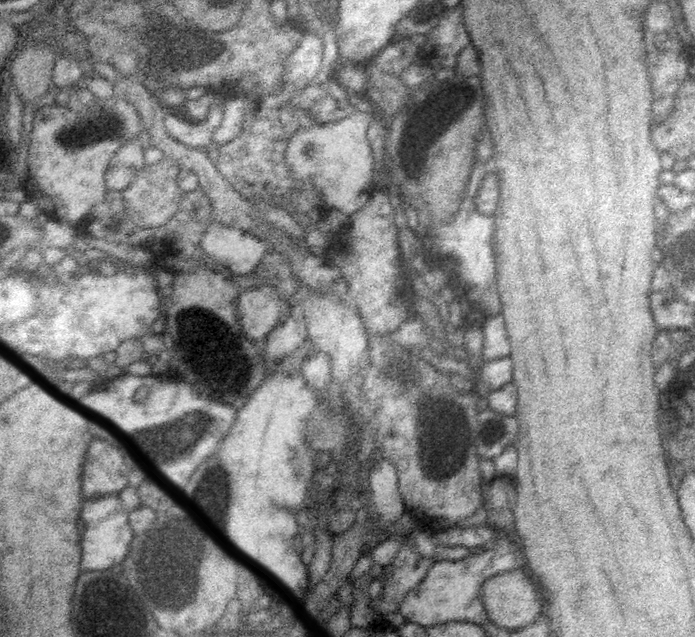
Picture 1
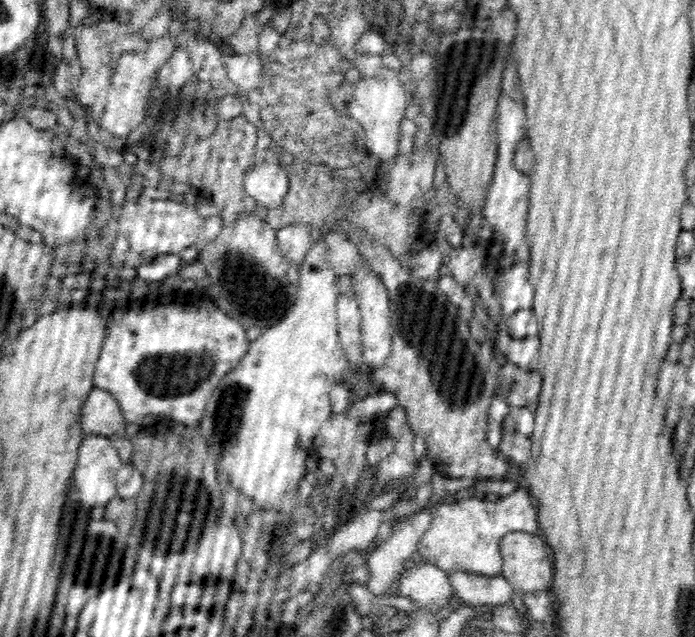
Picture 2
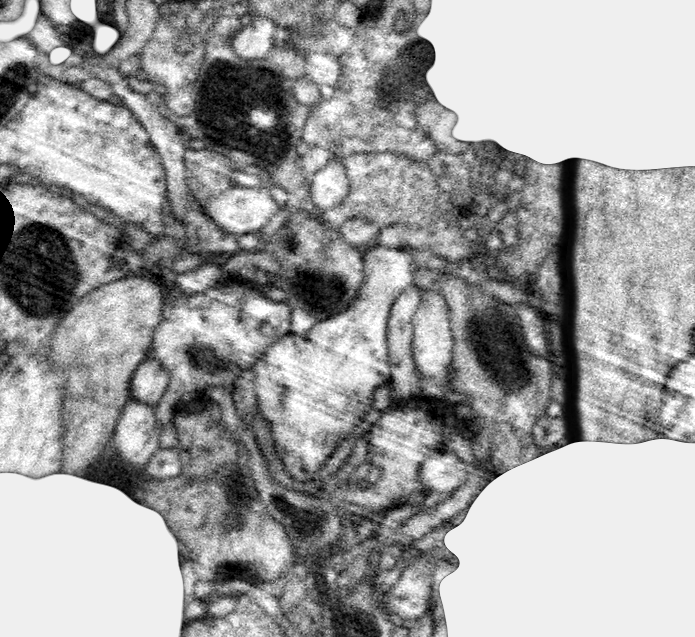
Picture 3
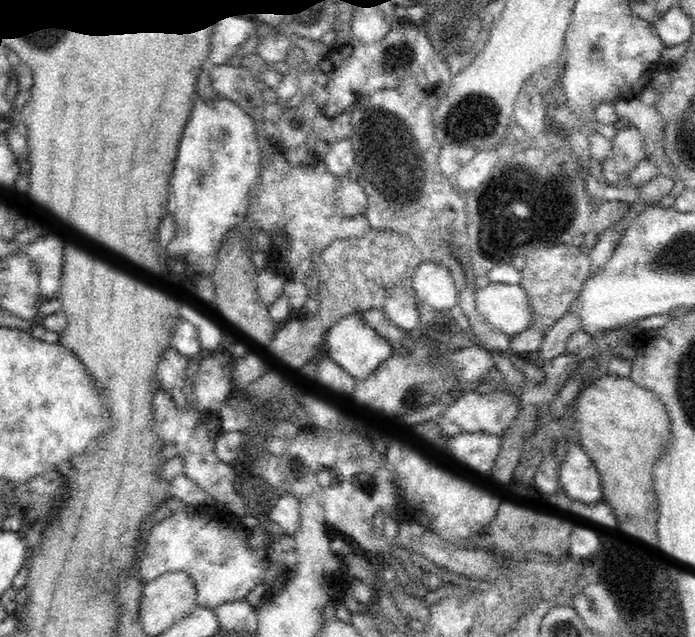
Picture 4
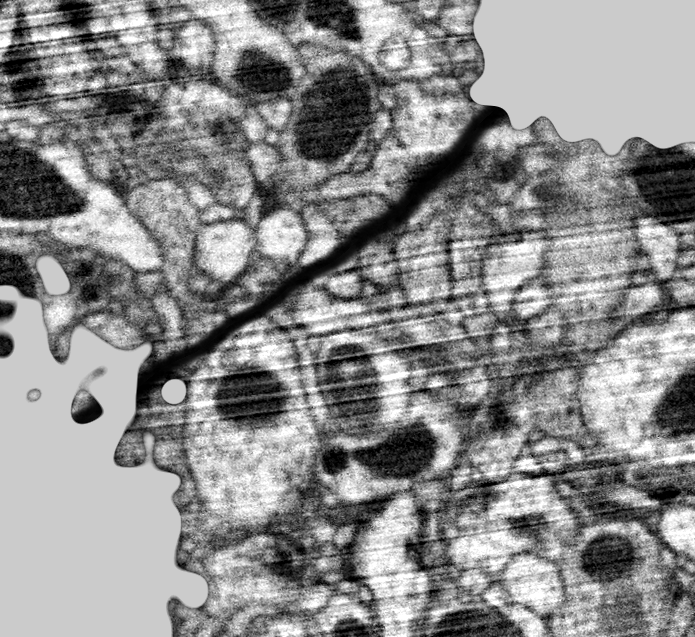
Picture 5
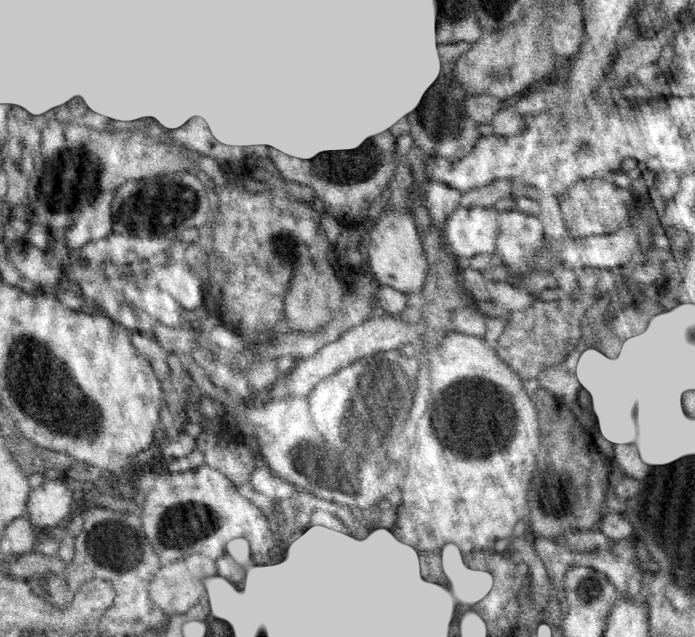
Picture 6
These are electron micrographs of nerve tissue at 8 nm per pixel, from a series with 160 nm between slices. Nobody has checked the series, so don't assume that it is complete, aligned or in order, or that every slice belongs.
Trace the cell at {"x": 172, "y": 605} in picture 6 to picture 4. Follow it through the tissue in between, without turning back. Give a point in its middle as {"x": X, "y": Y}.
{"x": 167, "y": 598}

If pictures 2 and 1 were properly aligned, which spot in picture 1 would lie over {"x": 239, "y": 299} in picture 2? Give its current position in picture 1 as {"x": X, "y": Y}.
{"x": 210, "y": 373}

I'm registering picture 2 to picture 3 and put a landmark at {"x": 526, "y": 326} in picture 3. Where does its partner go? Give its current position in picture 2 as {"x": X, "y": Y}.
{"x": 463, "y": 323}

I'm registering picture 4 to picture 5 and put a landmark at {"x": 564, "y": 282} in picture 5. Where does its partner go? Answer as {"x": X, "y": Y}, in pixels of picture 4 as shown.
{"x": 144, "y": 310}

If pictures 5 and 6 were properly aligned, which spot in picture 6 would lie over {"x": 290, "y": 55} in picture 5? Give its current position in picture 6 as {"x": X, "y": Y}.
{"x": 481, "y": 44}

